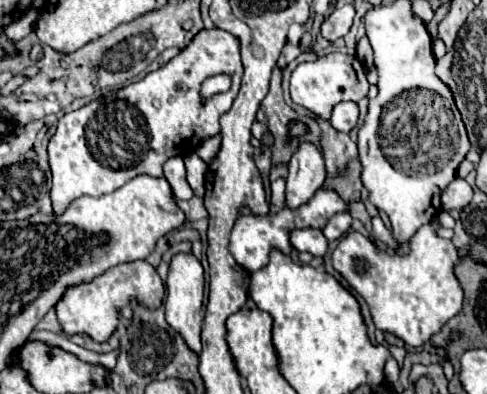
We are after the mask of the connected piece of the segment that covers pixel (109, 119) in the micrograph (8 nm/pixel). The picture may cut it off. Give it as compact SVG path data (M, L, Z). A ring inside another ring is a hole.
M204 28L178 56L158 70L148 72L140 82L132 82L76 112L64 114L48 144L54 214L60 216L78 196L102 196L114 192L140 174L160 176L162 164L170 156L186 156L188 152L194 152L202 140L218 134L218 120L236 98L242 72L240 42L236 36L218 28ZM214 74L232 74L232 88L202 100L200 86ZM102 160L116 160L116 170L102 164Z

